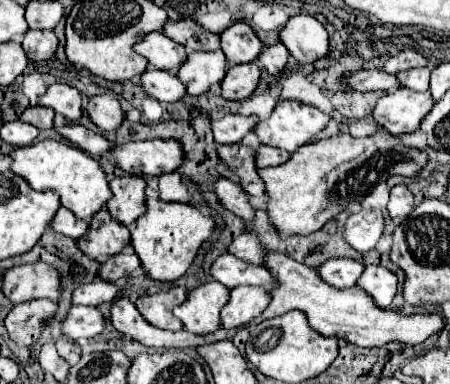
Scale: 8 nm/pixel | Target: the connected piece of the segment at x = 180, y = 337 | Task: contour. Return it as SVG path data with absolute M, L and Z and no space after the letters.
M118 298L112 302L112 310L110 310L110 322L112 326L124 334L134 338L136 342L150 346L150 348L158 348L158 350L168 350L168 348L186 348L186 346L200 346L200 344L208 344L208 342L216 342L216 340L224 340L228 336L232 336L234 332L220 328L216 334L212 332L212 336L194 336L186 330L180 332L166 332L166 330L158 330L152 324L148 324L142 314L136 310L136 306L126 298Z

